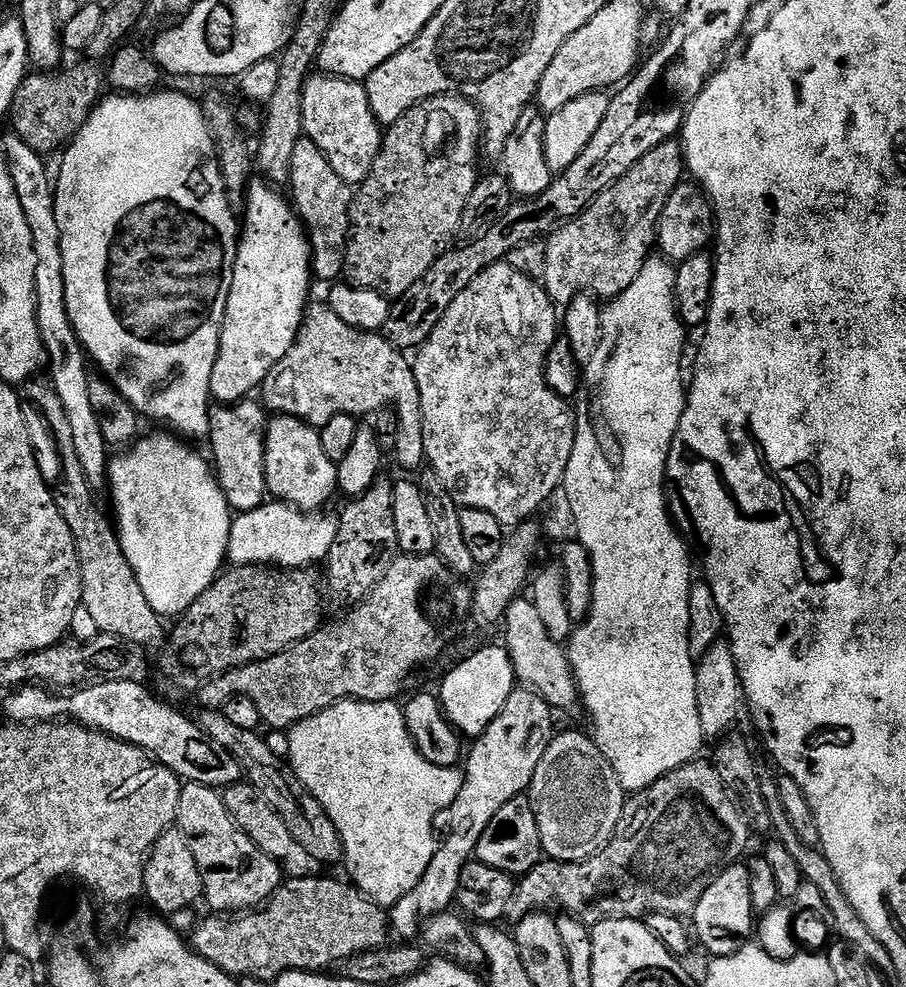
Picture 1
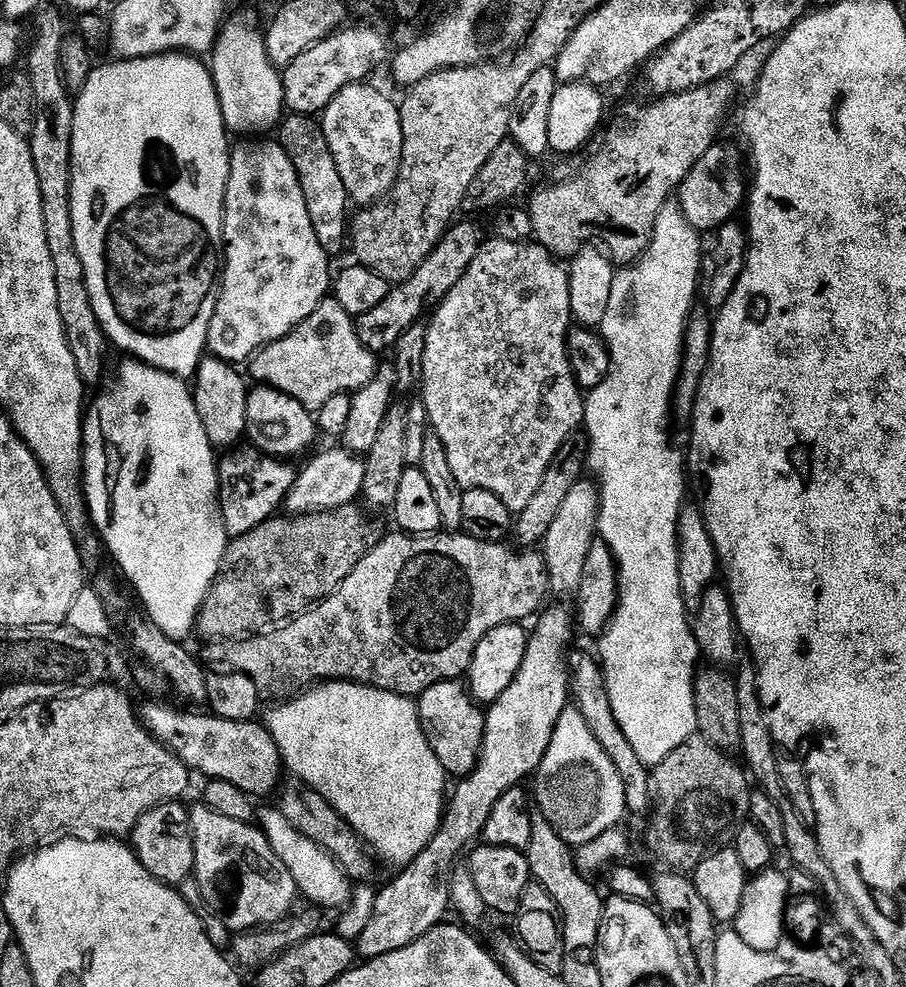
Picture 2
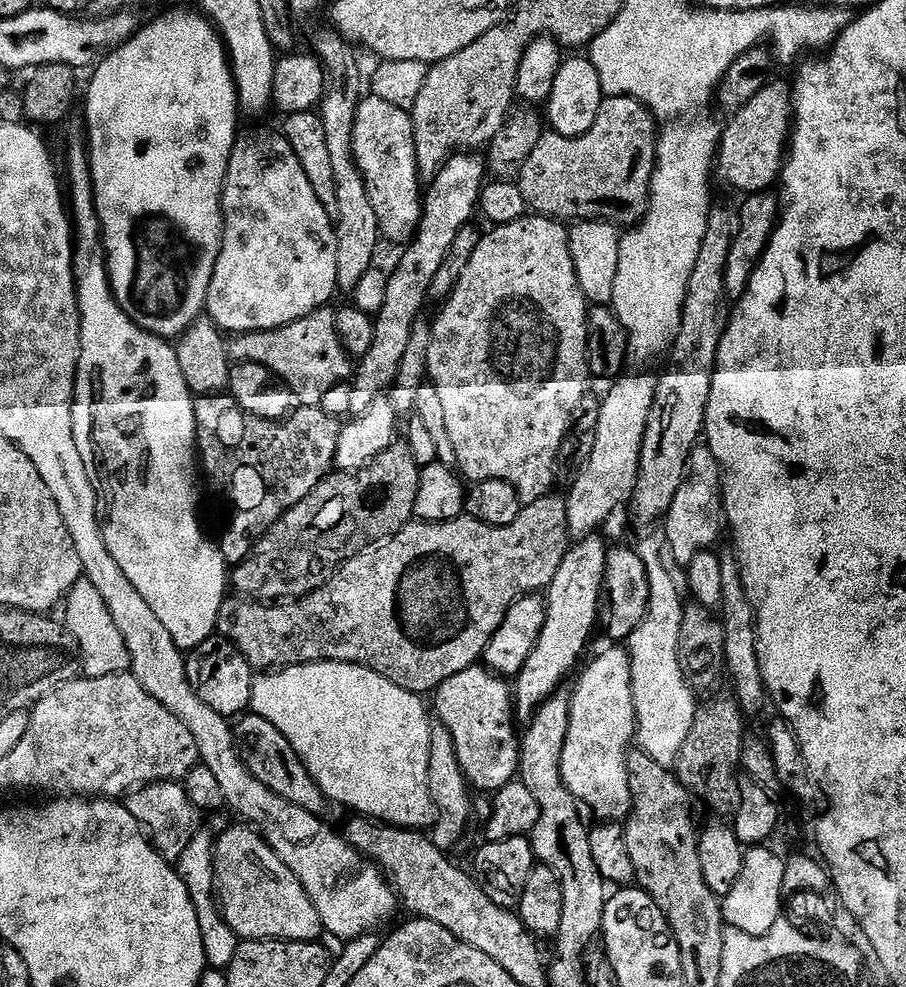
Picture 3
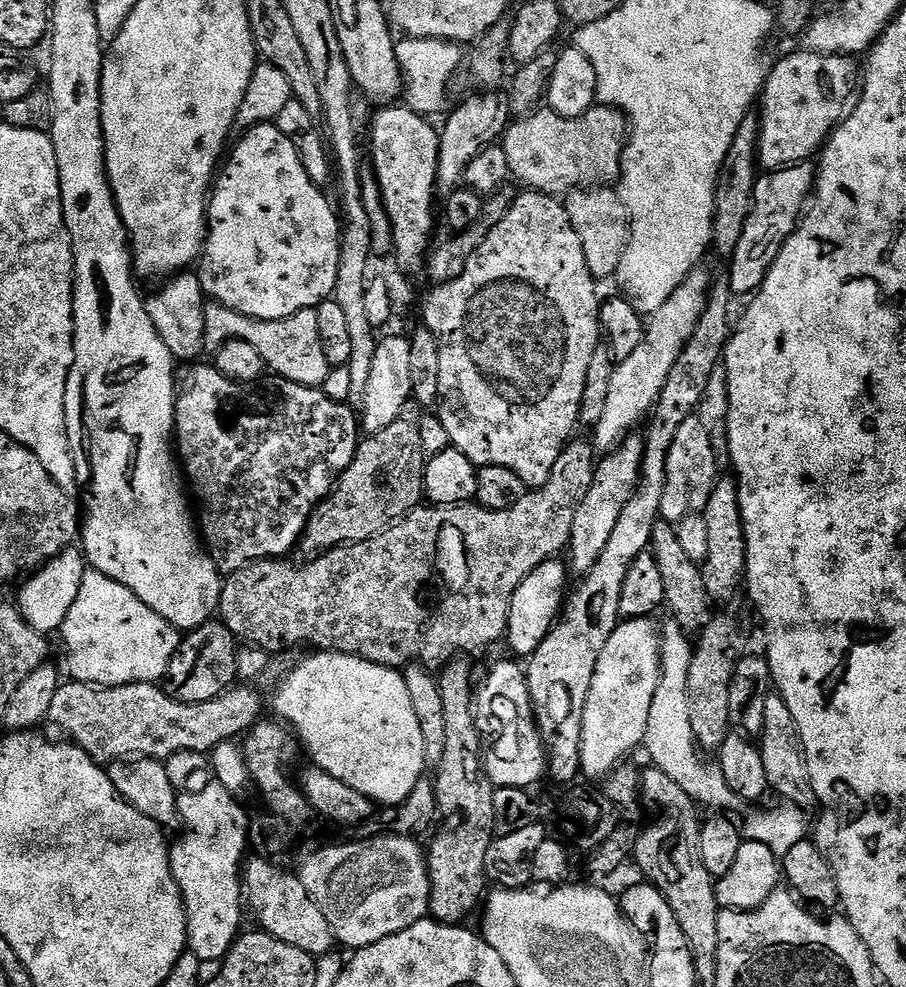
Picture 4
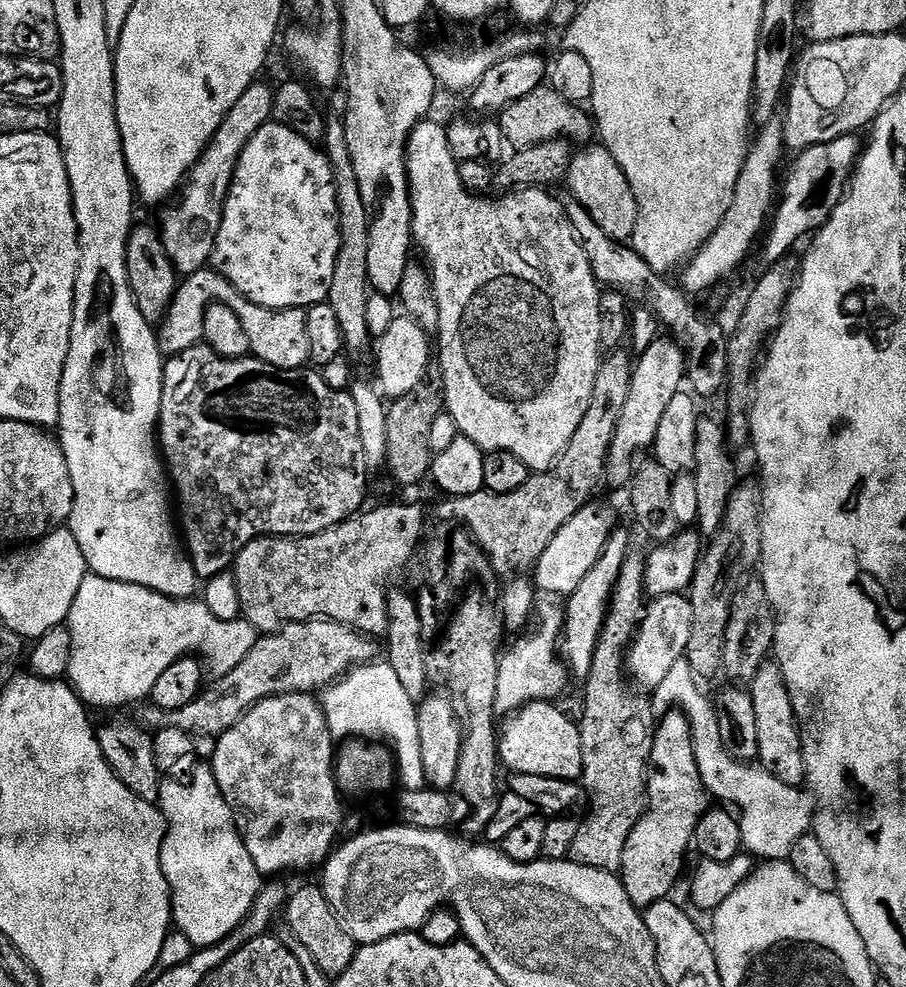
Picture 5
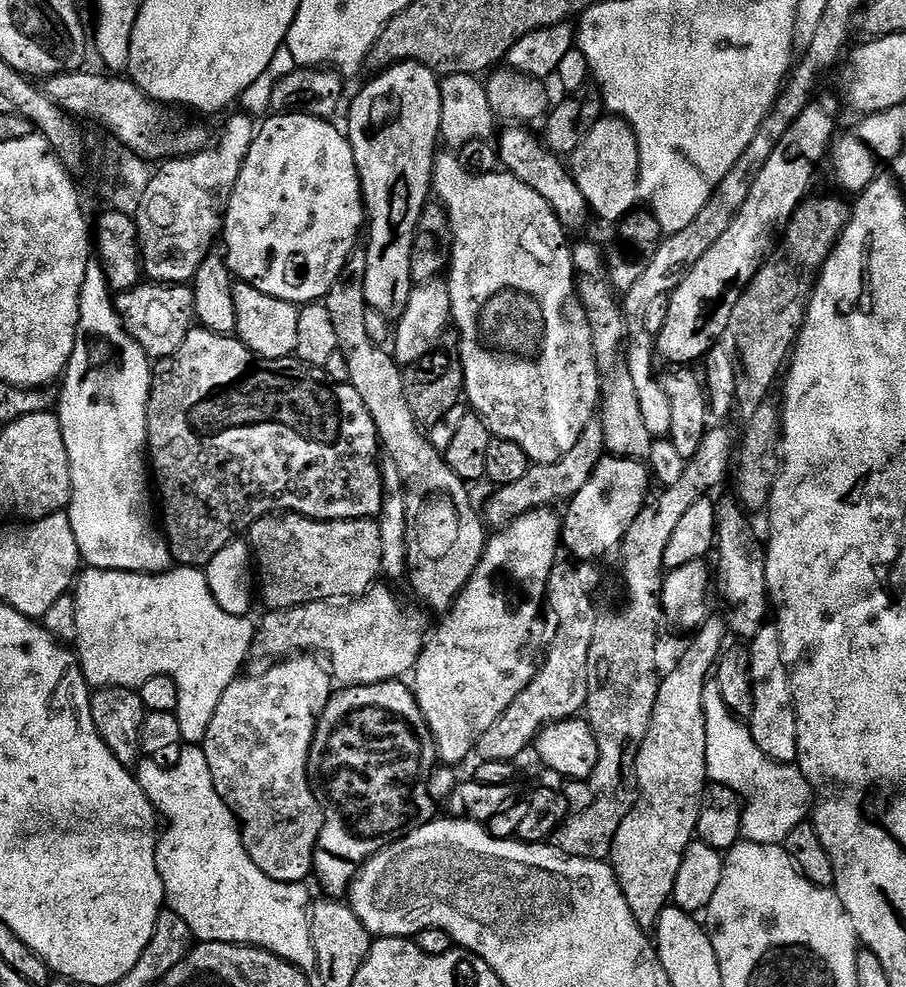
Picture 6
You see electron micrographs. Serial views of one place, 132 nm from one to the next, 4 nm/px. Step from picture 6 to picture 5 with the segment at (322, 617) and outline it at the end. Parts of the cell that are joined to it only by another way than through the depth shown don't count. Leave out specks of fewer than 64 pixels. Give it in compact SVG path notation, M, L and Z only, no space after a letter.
M321 618L286 624L276 632L261 635L254 650L250 650L250 654L246 654L246 658L242 658L242 662L238 662L234 670L219 677L213 688L205 687L194 698L194 702L173 712L148 706L143 723L152 730L181 728L183 732L192 733L193 737L215 738L230 730L230 726L234 726L238 718L242 718L244 713L266 698L281 696L287 692L312 694L327 688L329 684L335 684L353 668L373 663L377 659L376 644L373 637L365 636L355 628L347 628L336 620Z

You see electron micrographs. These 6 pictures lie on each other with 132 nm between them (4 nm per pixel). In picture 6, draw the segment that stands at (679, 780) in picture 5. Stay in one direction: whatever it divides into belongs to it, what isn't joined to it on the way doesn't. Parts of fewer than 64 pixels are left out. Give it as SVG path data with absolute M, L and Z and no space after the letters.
M709 615L708 619L695 629L692 645L680 656L680 661L667 673L663 673L658 690L658 698L654 702L654 714L650 722L650 730L636 754L636 784L640 787L640 797L636 800L636 809L629 811L620 823L618 834L612 843L610 863L616 880L620 884L622 894L626 898L626 906L630 906L630 914L645 930L655 929L662 910L669 907L674 897L674 886L678 882L678 870L682 870L684 856L688 847L697 839L696 827L700 811L704 809L706 785L709 783L706 766L706 714L704 713L704 686L709 683L714 669L720 663L720 657L726 651L730 640L728 621L723 615Z

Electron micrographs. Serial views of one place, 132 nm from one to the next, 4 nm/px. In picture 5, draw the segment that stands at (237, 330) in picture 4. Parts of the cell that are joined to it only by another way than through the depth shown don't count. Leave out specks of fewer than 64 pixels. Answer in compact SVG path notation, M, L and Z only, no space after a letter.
M211 266L179 281L176 296L168 308L168 313L158 325L162 333L162 351L165 357L180 356L203 341L206 310L212 304L225 304L230 306L230 310L234 310L234 314L238 314L238 322L246 326L246 335L250 337L251 355L256 359L270 366L278 366L282 370L303 368L311 361L305 309L258 306L250 302L250 298L243 296L225 276L221 276Z

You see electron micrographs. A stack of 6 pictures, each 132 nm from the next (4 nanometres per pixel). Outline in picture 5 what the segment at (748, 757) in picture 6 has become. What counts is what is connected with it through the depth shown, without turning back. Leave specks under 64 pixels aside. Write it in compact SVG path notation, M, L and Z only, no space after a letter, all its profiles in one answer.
M687 659L680 660L674 666L672 675L667 676L651 693L652 711L663 714L677 708L688 715L692 727L692 745L698 758L698 770L709 797L716 799L717 796L720 799L717 801L744 811L744 816L739 817L742 842L753 857L761 856L759 859L764 862L787 860L794 842L813 831L814 817L817 815L815 812L818 812L813 793L800 786L783 784L759 763L734 759L724 748L722 734L718 730L718 713L713 701L704 697L699 683L701 684L701 681L692 671Z

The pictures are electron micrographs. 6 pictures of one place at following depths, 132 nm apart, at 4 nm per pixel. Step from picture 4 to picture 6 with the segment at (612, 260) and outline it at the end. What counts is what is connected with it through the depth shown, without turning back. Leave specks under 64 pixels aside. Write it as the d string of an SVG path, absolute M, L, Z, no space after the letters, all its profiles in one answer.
M605 115L570 157L570 171L589 209L604 220L619 222L637 211L640 199L640 154L632 127L619 116Z

